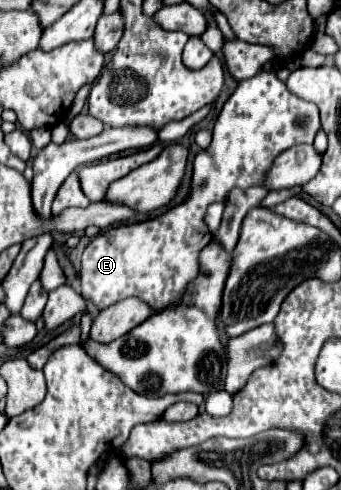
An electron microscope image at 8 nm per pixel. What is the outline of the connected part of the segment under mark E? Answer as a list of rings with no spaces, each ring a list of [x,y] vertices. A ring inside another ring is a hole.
[[[261,71],[253,75],[247,81],[241,81],[235,89],[235,93],[227,99],[223,105],[215,127],[213,127],[213,141],[211,145],[197,153],[193,161],[193,181],[191,181],[191,195],[185,203],[173,207],[165,215],[159,215],[155,219],[133,223],[133,225],[117,225],[109,231],[103,231],[95,239],[89,241],[89,245],[83,251],[81,259],[81,295],[85,301],[91,301],[97,309],[105,309],[117,301],[123,301],[127,297],[137,297],[151,305],[153,309],[165,309],[171,305],[177,305],[187,289],[187,285],[199,275],[199,251],[211,241],[211,233],[207,225],[203,223],[203,215],[209,203],[225,201],[227,191],[233,187],[253,187],[263,181],[265,171],[271,167],[273,159],[283,153],[285,149],[293,145],[313,145],[317,131],[321,129],[319,121],[319,109],[315,103],[299,99],[293,95],[283,81],[275,75],[275,71]]]

